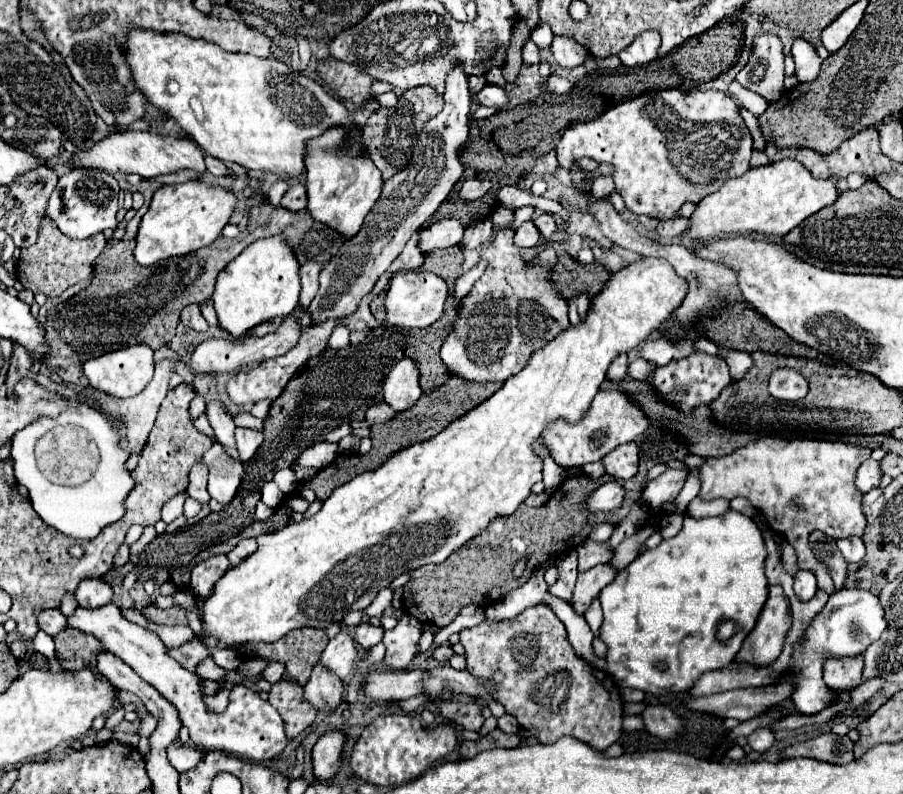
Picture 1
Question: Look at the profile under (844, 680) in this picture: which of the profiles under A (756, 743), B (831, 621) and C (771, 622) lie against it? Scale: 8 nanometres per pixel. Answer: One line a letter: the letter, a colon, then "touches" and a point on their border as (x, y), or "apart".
A: apart
B: touches (835, 658)
C: apart

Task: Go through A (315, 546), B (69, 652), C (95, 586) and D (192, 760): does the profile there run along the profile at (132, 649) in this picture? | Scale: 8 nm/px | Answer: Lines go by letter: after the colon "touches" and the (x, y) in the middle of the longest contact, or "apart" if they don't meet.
A: touches (178, 662)
B: touches (90, 635)
C: touches (94, 608)
D: touches (196, 747)

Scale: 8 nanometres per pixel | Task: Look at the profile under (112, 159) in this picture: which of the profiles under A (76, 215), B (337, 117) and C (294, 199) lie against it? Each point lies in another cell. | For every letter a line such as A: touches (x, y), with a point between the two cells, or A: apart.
A: touches (93, 169)
B: touches (195, 143)
C: apart

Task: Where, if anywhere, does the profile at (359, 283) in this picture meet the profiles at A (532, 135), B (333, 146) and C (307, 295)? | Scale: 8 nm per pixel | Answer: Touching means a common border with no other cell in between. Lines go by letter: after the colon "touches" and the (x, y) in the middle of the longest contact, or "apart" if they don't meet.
A: touches (463, 145)
B: touches (367, 213)
C: touches (318, 286)

